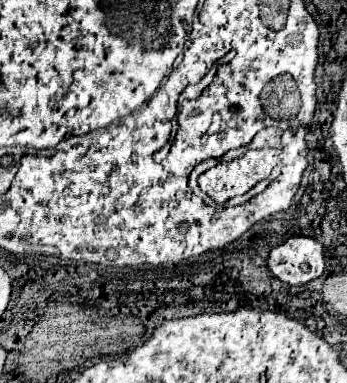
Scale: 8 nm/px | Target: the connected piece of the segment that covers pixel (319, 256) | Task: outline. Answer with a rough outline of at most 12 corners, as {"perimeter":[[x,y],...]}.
{"perimeter":[[289,237],[269,253],[273,277],[305,285],[325,273],[325,247]]}

